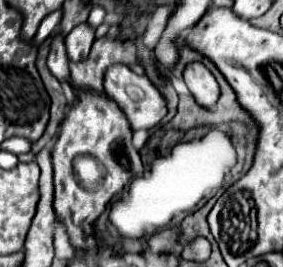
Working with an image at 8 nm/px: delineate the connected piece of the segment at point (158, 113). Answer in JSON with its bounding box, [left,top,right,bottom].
[104,65,168,131]

